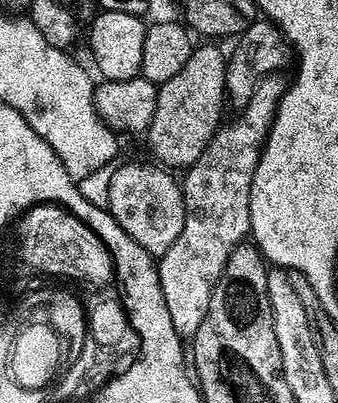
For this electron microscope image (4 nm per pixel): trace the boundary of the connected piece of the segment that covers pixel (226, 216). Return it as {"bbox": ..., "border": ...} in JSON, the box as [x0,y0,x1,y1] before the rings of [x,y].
{"bbox":[157,74,288,338],"border":[[[272,74],[264,76],[255,87],[253,98],[249,100],[246,107],[241,110],[243,116],[239,120],[239,124],[231,124],[216,132],[215,137],[209,142],[209,146],[205,146],[205,150],[201,154],[201,158],[197,158],[197,162],[193,162],[190,168],[186,169],[185,175],[182,177],[181,187],[183,189],[183,201],[185,202],[185,226],[181,226],[181,234],[177,238],[177,242],[173,242],[173,246],[169,246],[169,250],[165,250],[163,256],[158,257],[157,267],[159,269],[159,281],[161,282],[161,294],[165,294],[165,306],[169,306],[169,318],[173,318],[173,330],[177,330],[180,338],[188,338],[187,336],[199,336],[203,324],[207,321],[207,311],[209,310],[209,302],[213,298],[213,290],[217,286],[217,282],[221,278],[221,274],[225,270],[225,266],[229,262],[229,256],[233,254],[233,250],[237,245],[244,243],[248,239],[251,230],[251,187],[253,186],[253,174],[257,170],[257,162],[263,153],[263,145],[267,142],[267,136],[271,133],[271,124],[275,120],[275,112],[279,108],[281,98],[287,92],[288,81],[282,80],[282,75]]]}

